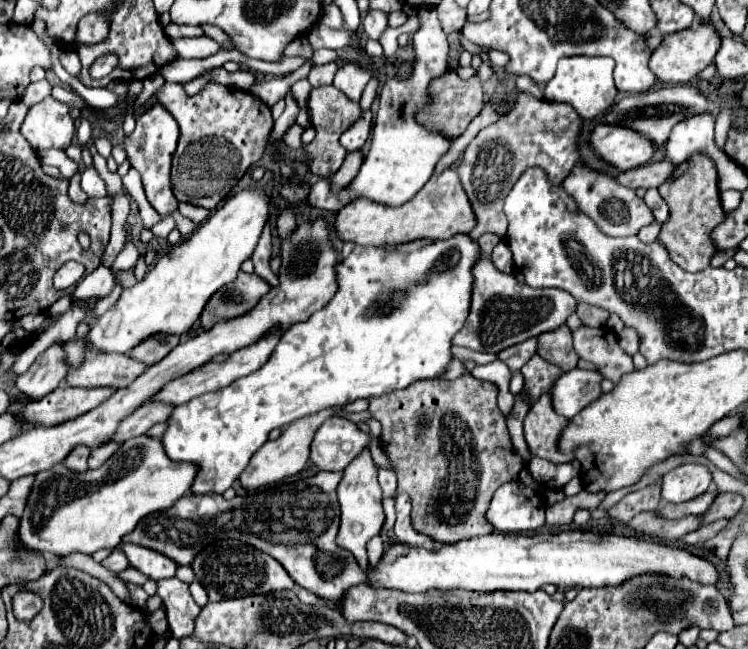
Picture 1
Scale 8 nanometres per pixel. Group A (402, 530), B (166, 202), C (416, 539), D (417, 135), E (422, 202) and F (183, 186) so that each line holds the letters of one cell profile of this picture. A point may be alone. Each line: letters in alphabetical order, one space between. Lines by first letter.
A C
B
D
E
F

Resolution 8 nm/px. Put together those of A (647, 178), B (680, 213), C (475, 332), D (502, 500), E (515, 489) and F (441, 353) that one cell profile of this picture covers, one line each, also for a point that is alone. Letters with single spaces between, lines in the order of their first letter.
A
B
C
D E
F

